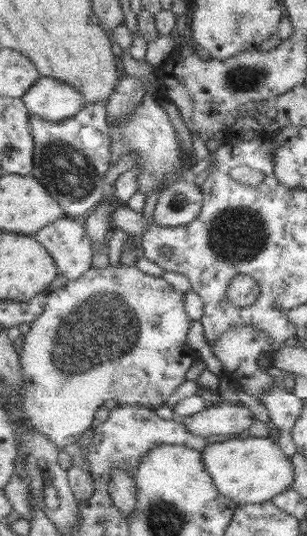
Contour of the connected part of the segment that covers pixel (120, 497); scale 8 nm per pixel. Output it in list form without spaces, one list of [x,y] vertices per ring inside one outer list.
[[[114,468],[110,495],[126,517],[134,514],[134,510],[138,506],[139,493],[137,479],[124,468]]]

